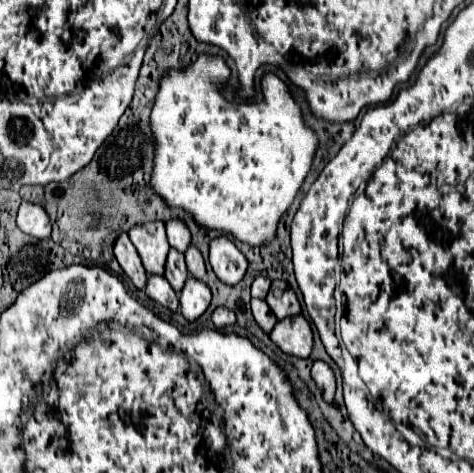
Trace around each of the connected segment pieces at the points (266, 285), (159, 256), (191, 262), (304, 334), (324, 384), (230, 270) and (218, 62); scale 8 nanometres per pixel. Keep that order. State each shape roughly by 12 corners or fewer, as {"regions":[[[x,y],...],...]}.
{"regions":[[[258,276],[252,282],[252,298],[266,298],[270,278]],[[164,224],[128,232],[146,272],[164,276],[170,250]],[[194,246],[186,252],[188,272],[194,278],[206,276],[204,258]],[[304,316],[284,318],[270,340],[288,356],[308,358],[314,346]],[[314,362],[312,380],[330,404],[336,390],[334,372],[326,362]],[[228,238],[212,240],[210,264],[228,286],[248,260]],[[224,58],[164,72],[150,184],[268,246],[320,140],[290,86],[228,100]]]}

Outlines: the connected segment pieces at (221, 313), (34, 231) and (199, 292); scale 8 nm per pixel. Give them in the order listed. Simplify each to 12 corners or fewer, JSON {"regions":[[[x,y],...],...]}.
{"regions":[[[218,308],[212,314],[216,328],[226,328],[236,322],[234,312]],[[22,202],[18,228],[34,238],[50,238],[46,210]],[[190,276],[180,296],[180,312],[194,322],[212,300],[210,288]]]}

